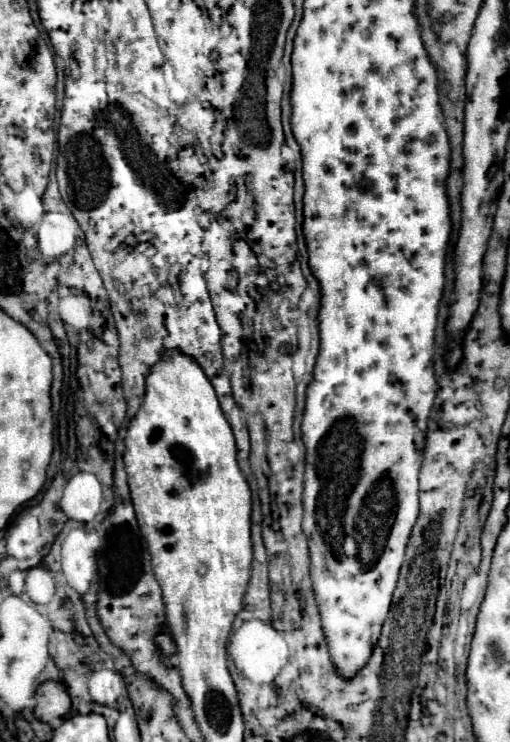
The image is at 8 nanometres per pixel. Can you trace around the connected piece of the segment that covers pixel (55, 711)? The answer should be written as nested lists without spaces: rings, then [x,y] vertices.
[[[59,682],[41,684],[41,688],[37,692],[37,702],[39,704],[35,708],[35,716],[41,722],[51,722],[53,718],[63,718],[71,710],[71,698],[69,698],[65,686],[61,688]]]

